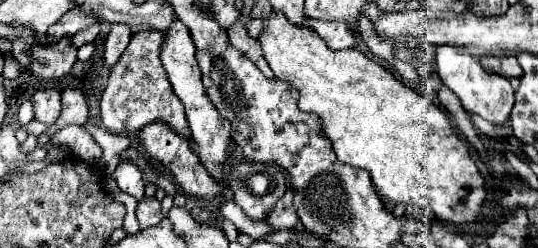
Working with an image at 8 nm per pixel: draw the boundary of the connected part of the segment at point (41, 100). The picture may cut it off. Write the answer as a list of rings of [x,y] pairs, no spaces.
[[[41,89],[33,95],[35,119],[53,125],[61,113],[61,91],[59,89]]]

